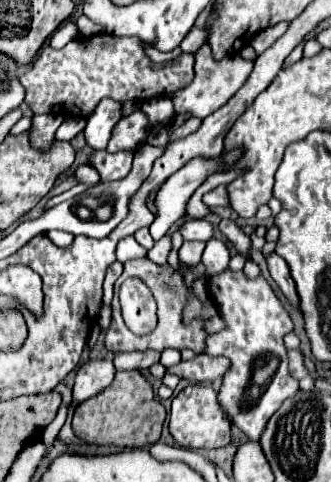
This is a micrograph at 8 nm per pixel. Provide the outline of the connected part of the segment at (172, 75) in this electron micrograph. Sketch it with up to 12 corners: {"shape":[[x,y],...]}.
{"shape":[[141,39],[45,45],[19,81],[37,113],[89,117],[193,81],[195,57],[153,63]]}

